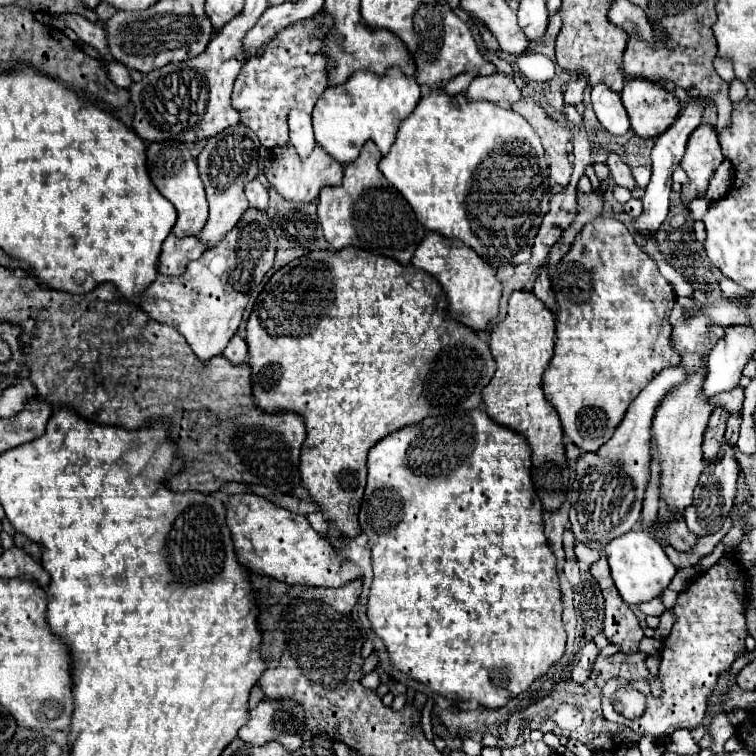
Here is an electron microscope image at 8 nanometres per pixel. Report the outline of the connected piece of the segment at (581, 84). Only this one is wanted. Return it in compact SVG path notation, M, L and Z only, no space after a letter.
M579 71L575 75L571 75L567 89L565 89L565 101L571 105L577 105L583 99L583 91L589 85L589 81L585 79L585 71Z

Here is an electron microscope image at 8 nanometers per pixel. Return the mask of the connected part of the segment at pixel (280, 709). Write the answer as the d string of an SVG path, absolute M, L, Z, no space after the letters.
M263 699L251 709L249 721L239 729L239 739L251 745L265 745L279 741L287 751L299 751L303 747L305 711L293 699Z

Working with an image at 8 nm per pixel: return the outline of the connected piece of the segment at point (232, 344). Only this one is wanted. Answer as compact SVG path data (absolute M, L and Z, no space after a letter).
M235 335L235 337L229 341L229 345L225 347L223 355L225 355L231 363L243 363L243 361L247 359L247 343L245 343L245 339L239 337L239 335Z

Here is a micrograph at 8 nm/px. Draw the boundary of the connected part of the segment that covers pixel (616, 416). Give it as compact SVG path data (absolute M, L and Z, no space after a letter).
M611 217L599 219L601 221L595 221L595 237L585 239L581 233L571 251L561 259L557 267L559 273L551 275L557 297L557 325L553 357L543 373L545 397L557 411L567 439L583 453L599 451L645 383L665 367L681 361L671 345L669 311L675 305L673 287L659 273L655 261L635 245L633 235L623 223Z

